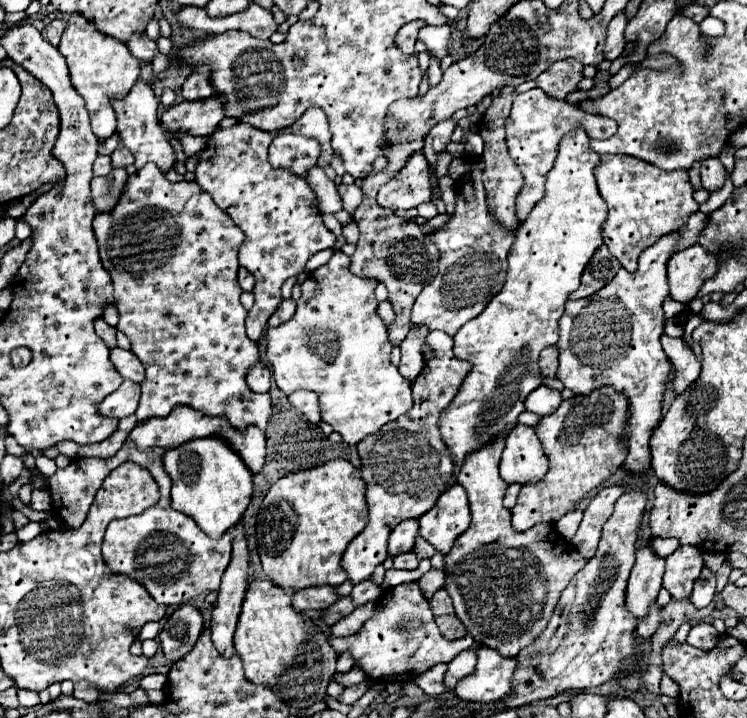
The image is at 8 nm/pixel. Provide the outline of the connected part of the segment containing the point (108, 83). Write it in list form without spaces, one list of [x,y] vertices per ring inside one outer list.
[[[80,14],[70,16],[62,40],[58,44],[58,52],[68,62],[72,86],[86,100],[92,131],[98,139],[106,140],[117,132],[117,119],[111,100],[124,98],[130,92],[130,88],[140,76],[140,62],[128,52],[128,46],[124,42],[108,34],[100,34],[96,26]]]

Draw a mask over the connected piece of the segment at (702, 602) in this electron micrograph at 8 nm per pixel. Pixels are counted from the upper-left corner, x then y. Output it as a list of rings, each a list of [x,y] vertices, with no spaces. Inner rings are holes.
[[[704,566],[700,572],[700,580],[696,580],[694,584],[690,600],[696,604],[696,608],[704,608],[710,604],[714,594],[716,594],[716,574],[708,566]]]

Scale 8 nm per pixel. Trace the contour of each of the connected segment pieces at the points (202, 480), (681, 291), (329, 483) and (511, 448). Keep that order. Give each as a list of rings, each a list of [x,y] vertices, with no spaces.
[[[220,436],[188,440],[180,448],[168,448],[164,452],[164,470],[172,478],[172,508],[192,516],[210,538],[230,530],[250,504],[252,472],[244,468],[240,454]]]
[[[692,244],[686,250],[674,252],[668,260],[670,296],[682,304],[688,304],[702,284],[718,272],[720,252],[708,252],[700,244]]]
[[[344,458],[330,460],[322,466],[290,472],[280,478],[270,492],[264,496],[256,518],[256,540],[258,554],[268,580],[284,590],[300,590],[308,586],[340,586],[348,574],[340,566],[342,554],[352,538],[356,538],[368,524],[368,504],[364,502],[366,484],[358,470]]]
[[[516,424],[506,438],[506,448],[500,460],[500,476],[512,484],[538,482],[548,472],[548,458],[534,428]]]

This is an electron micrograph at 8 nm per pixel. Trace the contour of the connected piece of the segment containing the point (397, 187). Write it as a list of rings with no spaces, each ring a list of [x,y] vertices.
[[[422,152],[410,156],[404,168],[388,180],[378,192],[378,204],[384,208],[416,208],[432,196],[428,184],[428,160]]]

